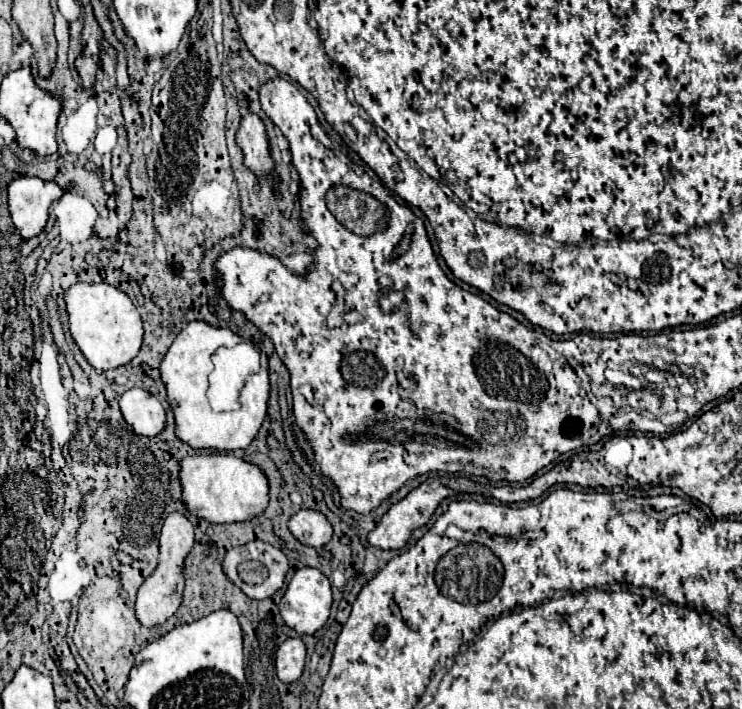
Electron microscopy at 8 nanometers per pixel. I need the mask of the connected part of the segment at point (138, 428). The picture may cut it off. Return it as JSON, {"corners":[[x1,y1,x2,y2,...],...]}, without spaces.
{"corners":[[131,388,121,396,121,412,133,432,141,436,157,436,165,430,167,414,157,396,143,388]]}

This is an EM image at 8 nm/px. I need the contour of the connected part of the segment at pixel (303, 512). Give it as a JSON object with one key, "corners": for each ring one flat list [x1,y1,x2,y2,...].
{"corners":[[301,508,291,516,289,530,299,542,313,548,325,546,333,536,333,526,329,524,327,516,309,508]]}

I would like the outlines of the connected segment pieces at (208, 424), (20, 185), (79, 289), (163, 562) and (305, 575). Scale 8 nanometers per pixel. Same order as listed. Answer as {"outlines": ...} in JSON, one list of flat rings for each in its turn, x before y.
{"outlines":[[[193,320,183,328,175,342,171,344,169,352,165,354,165,360,161,362,161,378,167,386,167,396,177,408,175,422,177,422,177,438,189,444,191,448,207,448,217,452,229,452,229,450,243,450,251,444,251,440,257,436,265,416,267,416,267,402,269,402,269,368,267,368,267,356,261,354,261,368,253,374,249,374,249,382,241,392,241,408,235,412,213,412,207,400,207,378,213,372,211,354,221,346,235,346,243,338,229,328,215,328,203,320]],[[31,176,15,178,9,184,7,192,11,220,23,240,29,240,43,232,49,218,51,202,65,194,65,190,57,182]],[[81,282,65,292,65,302,73,340,93,368,111,370,131,362,139,354,143,344,143,322,127,294,105,282,103,284]],[[171,512,161,528,161,536,159,536,159,564,155,568,155,572,141,584,139,592,137,592,137,620,143,626,155,626,155,624,163,624,167,618,171,618,179,604,181,604,181,596,183,596,183,566,185,566,185,558,189,554,189,550,195,544,195,532,193,532,193,524,187,520,185,514,181,512]],[[305,566,305,568,299,568,295,572,293,580,289,582,289,586,285,590,285,596,279,604,279,610,281,610,281,616,283,616,285,624,289,628,293,628,297,634,315,634,329,620,331,604,333,604,333,596,331,596,329,578,323,572,319,572,317,568]]]}

